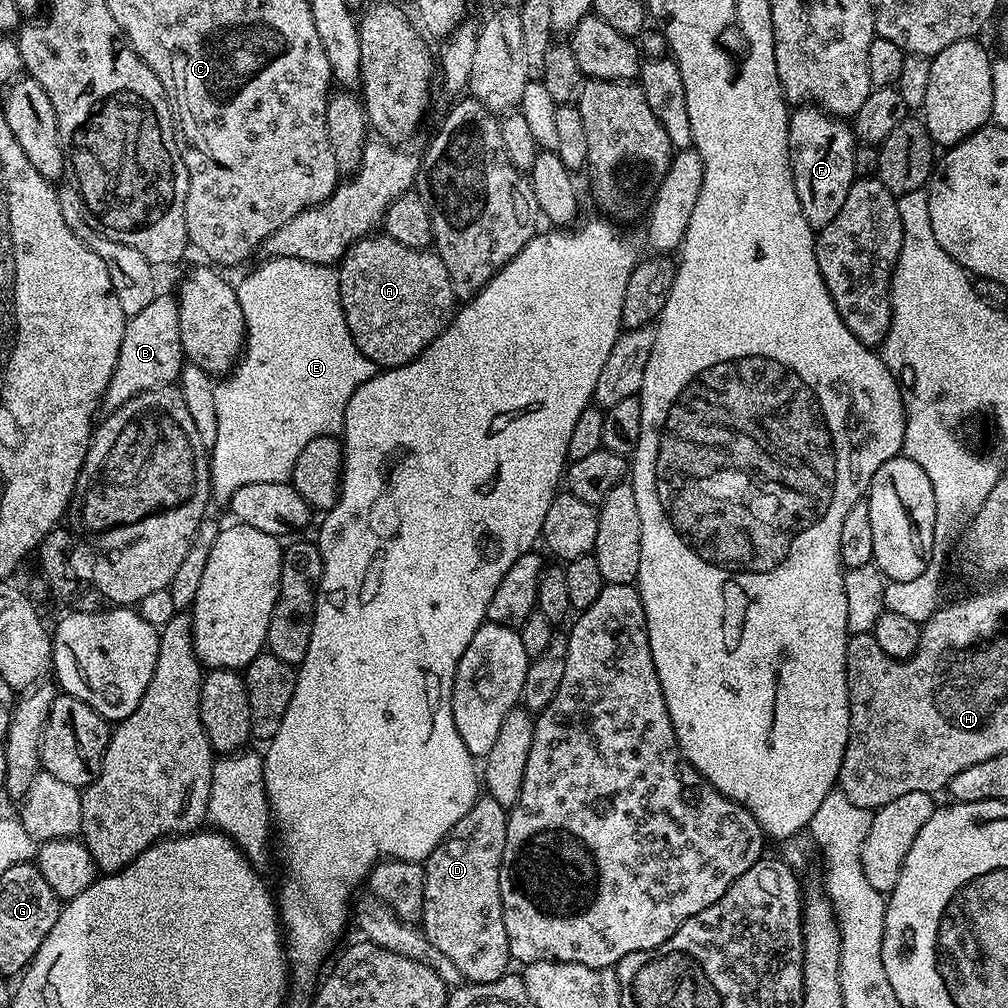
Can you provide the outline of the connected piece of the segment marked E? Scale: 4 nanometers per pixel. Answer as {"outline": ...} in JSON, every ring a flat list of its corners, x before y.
{"outline":[[289,256,268,258,263,262,261,268,254,269,241,284,235,285,244,315,246,343,242,359,214,390,218,434,210,449,211,495,224,502,231,501,238,486,250,482,287,481,306,442,319,436,343,433,346,406,354,390,378,371,377,365,358,350,346,326,340,301,340,278,335,267]]}

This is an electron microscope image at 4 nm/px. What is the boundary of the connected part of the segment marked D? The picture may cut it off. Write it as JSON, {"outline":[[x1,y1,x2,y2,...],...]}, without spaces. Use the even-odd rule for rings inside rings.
{"outline":[[491,798,477,799,475,806,448,832,448,838,441,842,423,861,424,866,424,901,419,923,422,925,424,937,454,966,458,966,461,977,473,985,484,986,500,980,510,965,508,939,504,925,502,910,502,894,500,893,500,867,502,866,502,850,506,850,506,826,508,812]]}

